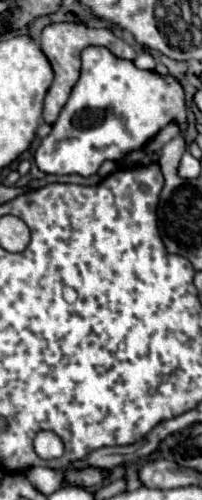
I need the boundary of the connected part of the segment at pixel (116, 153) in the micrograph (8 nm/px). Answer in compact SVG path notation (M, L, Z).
M86 47L82 51L82 69L80 79L74 85L68 103L62 107L56 123L52 125L52 133L42 139L36 149L36 165L44 173L56 175L82 175L90 177L98 171L98 167L110 159L120 161L128 151L142 147L150 137L154 137L168 121L176 119L180 127L184 127L184 93L182 87L170 77L164 79L154 71L142 71L132 61L118 59L106 47Z

